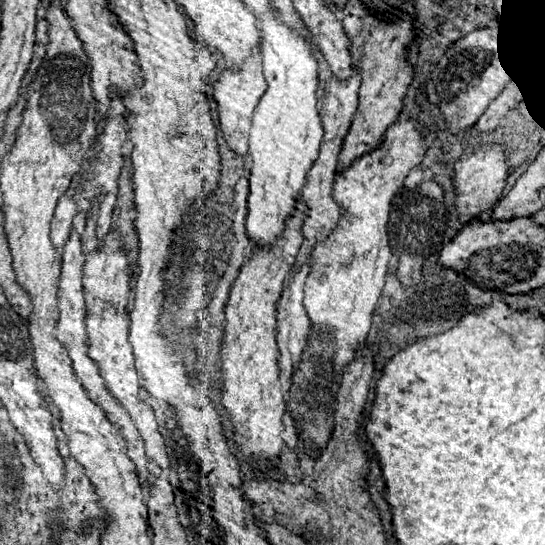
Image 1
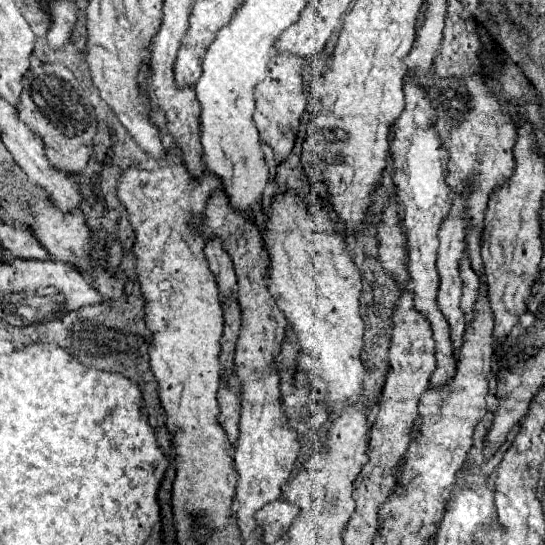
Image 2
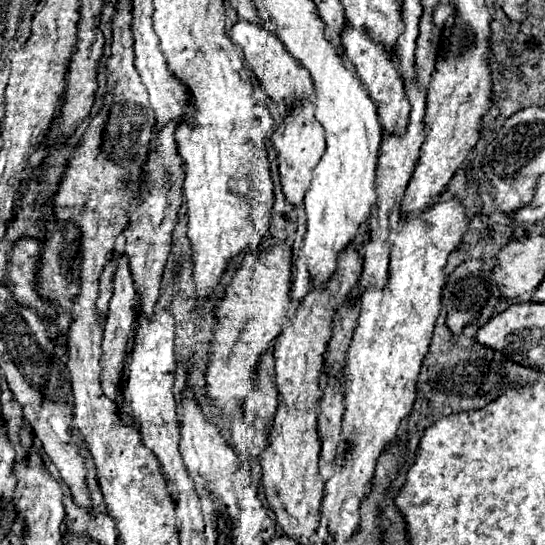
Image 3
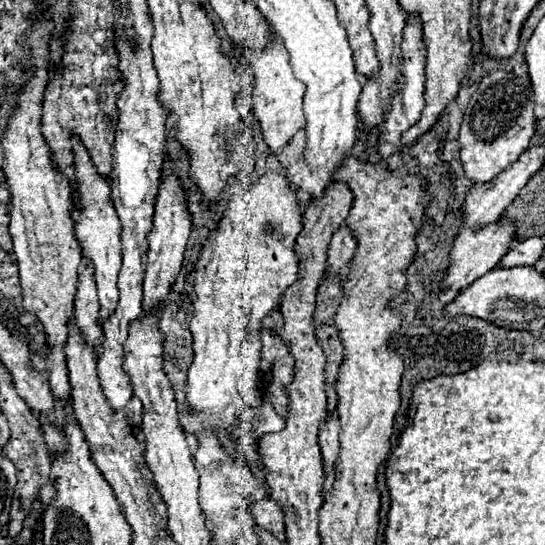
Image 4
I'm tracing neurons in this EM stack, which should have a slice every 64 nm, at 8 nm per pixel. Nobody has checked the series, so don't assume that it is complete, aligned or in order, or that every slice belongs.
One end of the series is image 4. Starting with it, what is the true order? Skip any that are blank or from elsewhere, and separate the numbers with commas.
4, 2, 3, 1

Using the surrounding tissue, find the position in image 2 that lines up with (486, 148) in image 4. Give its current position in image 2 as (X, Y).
(74, 145)

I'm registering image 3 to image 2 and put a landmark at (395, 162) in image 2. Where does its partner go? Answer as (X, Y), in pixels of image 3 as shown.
(177, 190)

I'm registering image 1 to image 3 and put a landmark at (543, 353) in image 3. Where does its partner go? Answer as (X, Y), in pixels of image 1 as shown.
(495, 277)

